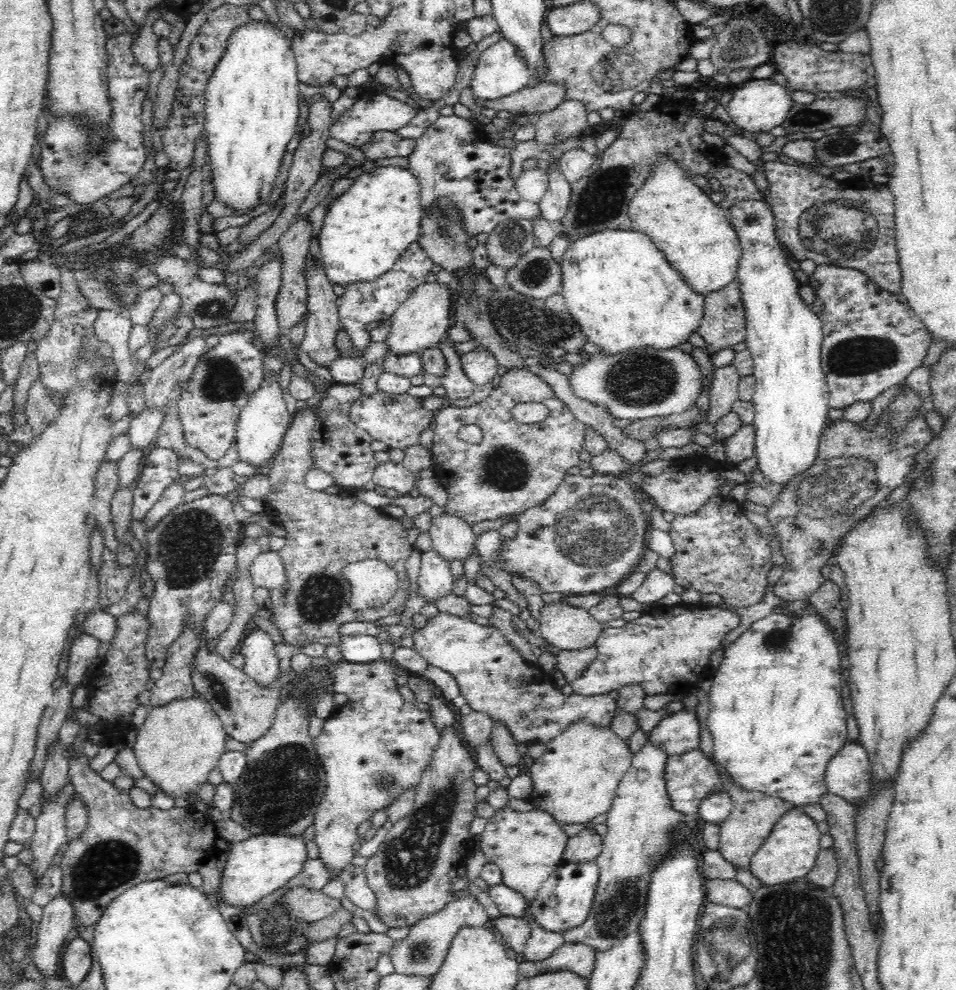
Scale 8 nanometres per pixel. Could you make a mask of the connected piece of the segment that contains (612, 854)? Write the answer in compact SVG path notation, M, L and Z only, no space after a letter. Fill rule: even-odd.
M646 742L638 752L633 754L631 767L620 779L612 806L607 812L607 832L603 837L603 849L595 860L599 869L595 899L588 918L578 928L564 936L566 943L586 944L596 952L608 950L629 931L638 928L647 908L647 894L651 884L651 874L680 848L690 848L689 838L695 833L690 831L690 818L683 812L672 808L667 793L667 779L664 769L667 768L668 753L664 748Z

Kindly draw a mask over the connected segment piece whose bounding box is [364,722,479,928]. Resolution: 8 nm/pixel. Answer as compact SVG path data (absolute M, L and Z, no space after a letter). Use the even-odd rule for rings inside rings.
M458 722L449 723L447 727L440 728L440 731L439 745L434 749L428 768L424 770L417 784L412 809L404 818L394 822L376 854L368 858L364 866L368 886L376 895L376 908L372 910L372 913L388 928L414 925L415 922L438 912L454 900L456 896L450 890L450 885L454 880L448 877L448 872L463 865L473 850L470 822L476 818L475 807L479 804L474 793L477 784L472 780L478 768L474 750L464 742Z

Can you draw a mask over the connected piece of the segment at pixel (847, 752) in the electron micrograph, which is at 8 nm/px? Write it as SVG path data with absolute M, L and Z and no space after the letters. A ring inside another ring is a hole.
M846 742L828 762L825 785L828 793L845 798L848 802L860 799L869 790L869 756L859 742Z

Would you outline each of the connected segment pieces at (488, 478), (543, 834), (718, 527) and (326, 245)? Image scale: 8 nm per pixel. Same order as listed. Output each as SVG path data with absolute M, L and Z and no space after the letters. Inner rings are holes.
M511 368L510 370L503 369L500 386L495 388L487 398L483 399L479 403L463 408L456 407L455 405L448 403L445 407L439 408L435 411L435 415L433 416L432 428L434 431L433 444L431 448L433 462L438 463L440 478L442 478L442 470L448 474L448 480L440 480L440 485L442 484L442 487L448 491L448 503L445 507L446 513L454 517L462 518L470 526L487 520L498 520L499 518L504 518L505 516L510 516L512 521L516 521L529 507L541 504L545 499L548 499L554 491L557 491L557 487L560 486L561 479L565 477L568 469L578 464L578 455L584 448L583 442L586 434L585 424L580 422L580 420L575 417L575 414L554 394L554 390L552 390L550 386L548 386L548 384L546 384L546 382L544 382L544 380L542 380L537 374L534 374L530 370L526 370L525 368L514 368L514 370ZM521 402L537 402L545 404L549 410L548 416L546 416L542 422L536 422L536 424L520 424L516 422L510 412L510 409L514 408ZM469 424L477 424L482 429L483 437L478 444L470 444L458 438L457 434L459 433L459 428Z
M504 807L487 821L478 848L484 852L487 862L498 865L502 882L523 895L530 906L542 883L566 863L562 861L562 852L566 850L568 834L551 814L538 809L520 812Z
M721 495L713 497L696 514L676 515L669 533L676 549L674 556L669 559L675 584L683 586L684 590L698 590L701 594L716 592L722 596L724 606L747 607L764 598L769 583L769 573L775 565L771 560L770 546L760 535L761 530L748 520L743 511L742 505Z
M376 167L371 173L362 173L328 207L319 234L320 256L324 271L332 285L350 286L356 282L372 282L378 275L391 269L404 251L421 236L421 186L410 170L395 167Z

